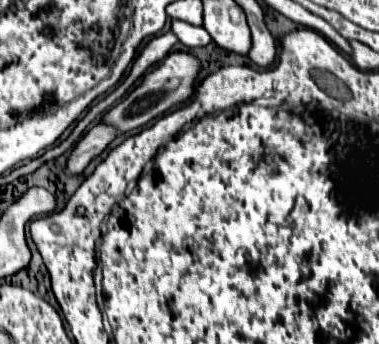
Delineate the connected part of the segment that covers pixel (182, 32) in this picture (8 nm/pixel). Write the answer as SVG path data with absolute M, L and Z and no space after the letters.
M174 20L172 22L172 32L178 36L178 40L188 46L188 48L196 48L196 46L206 46L210 44L210 34L202 28L202 26L192 26L188 22L180 22Z

